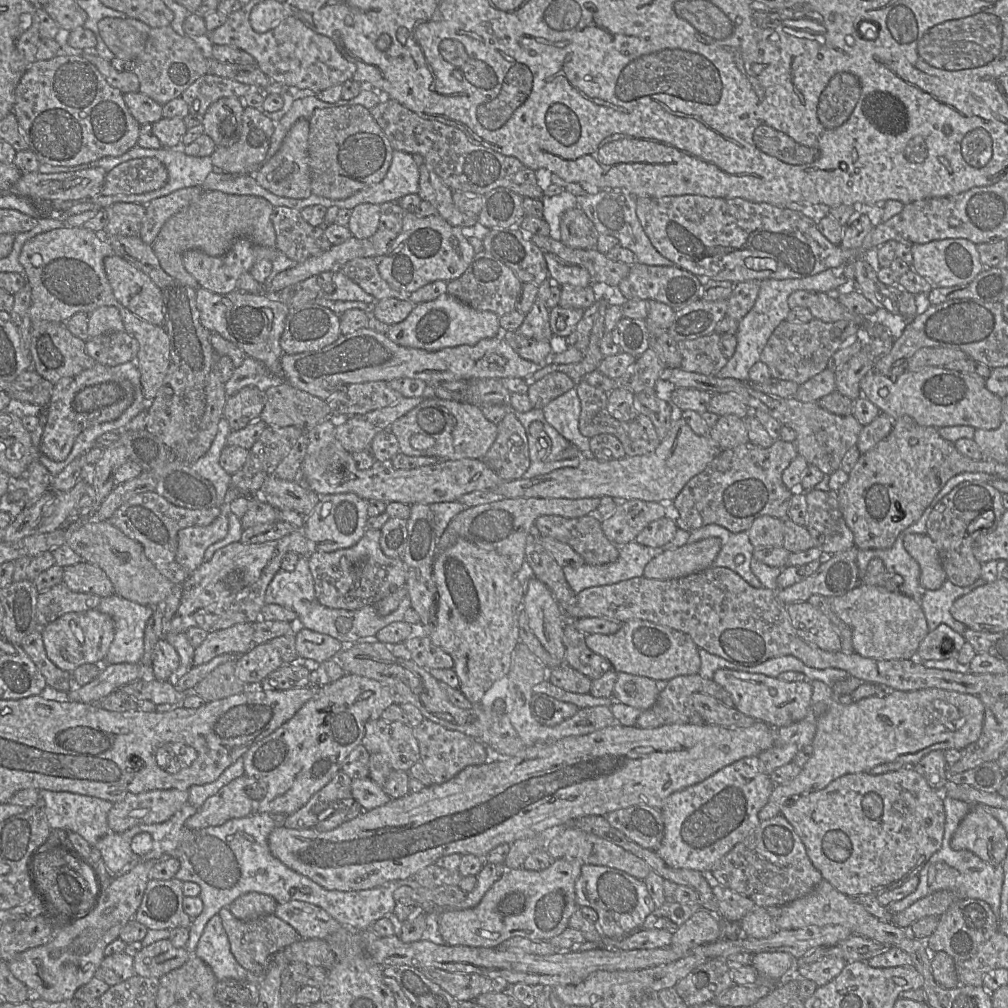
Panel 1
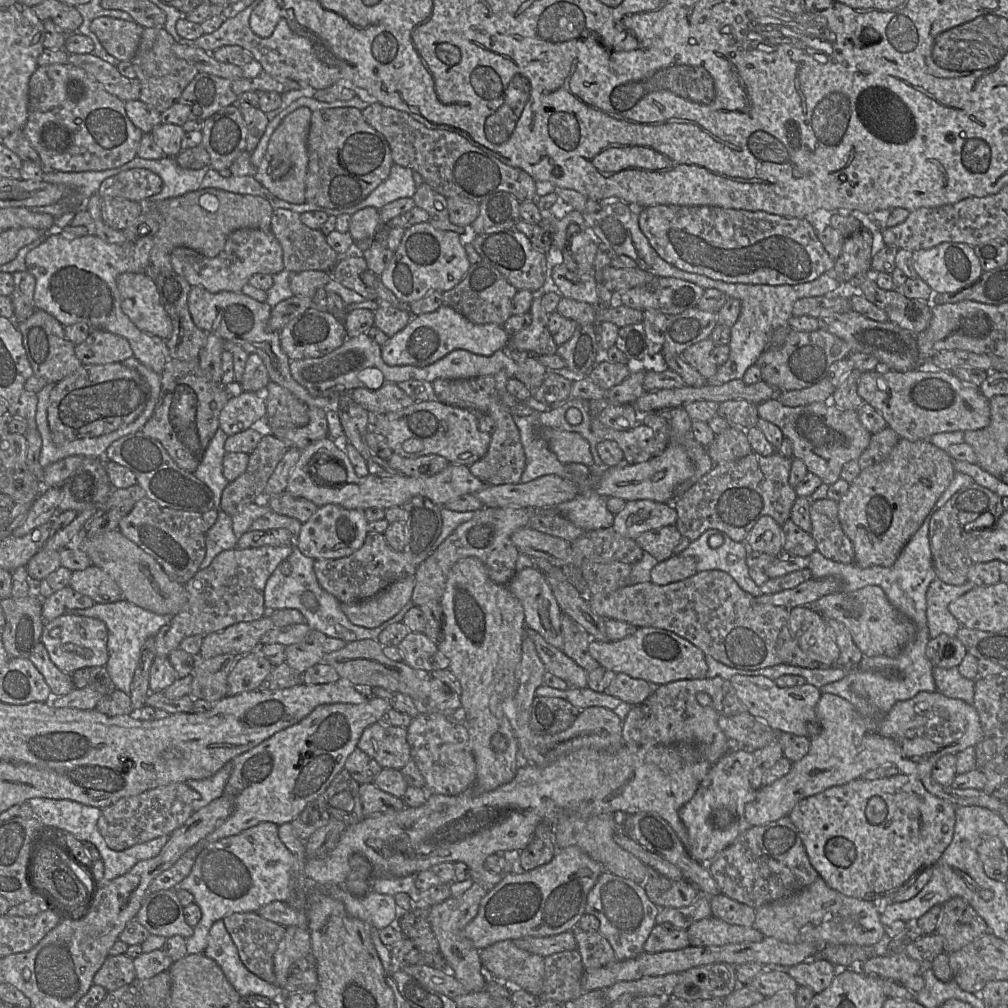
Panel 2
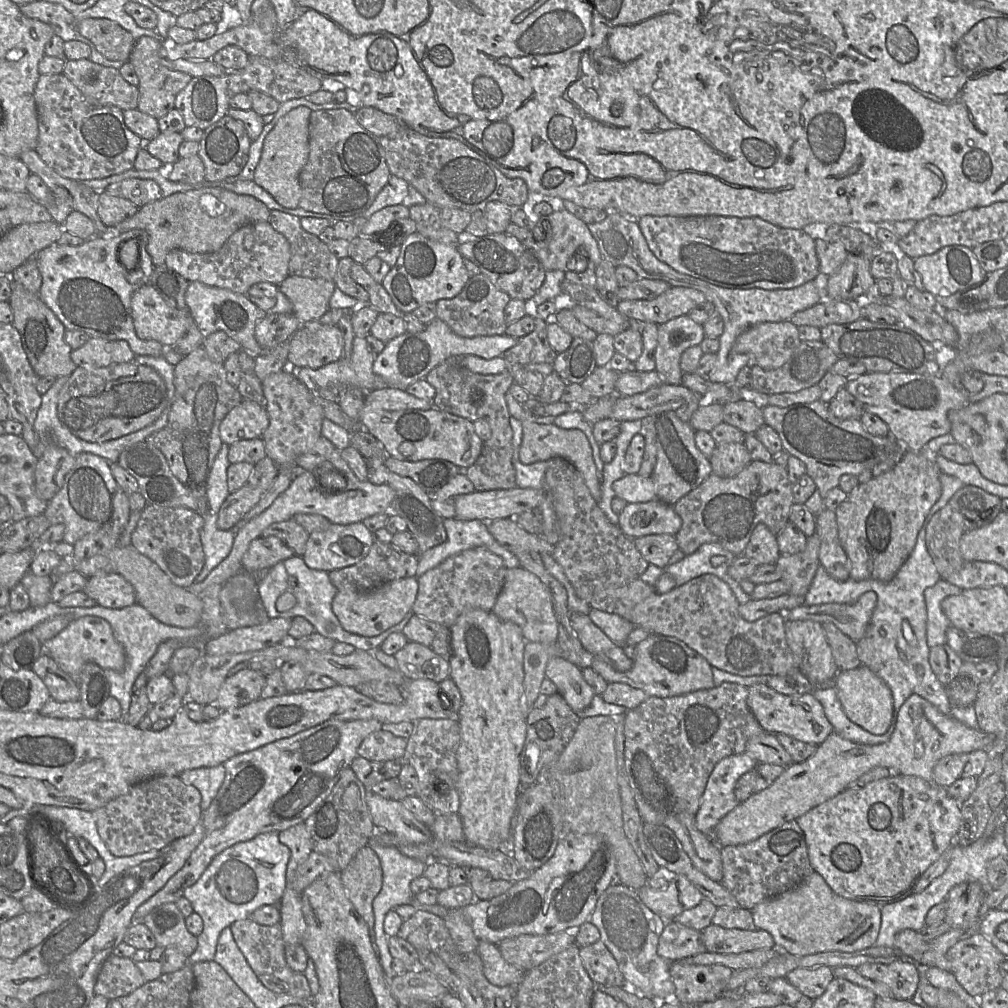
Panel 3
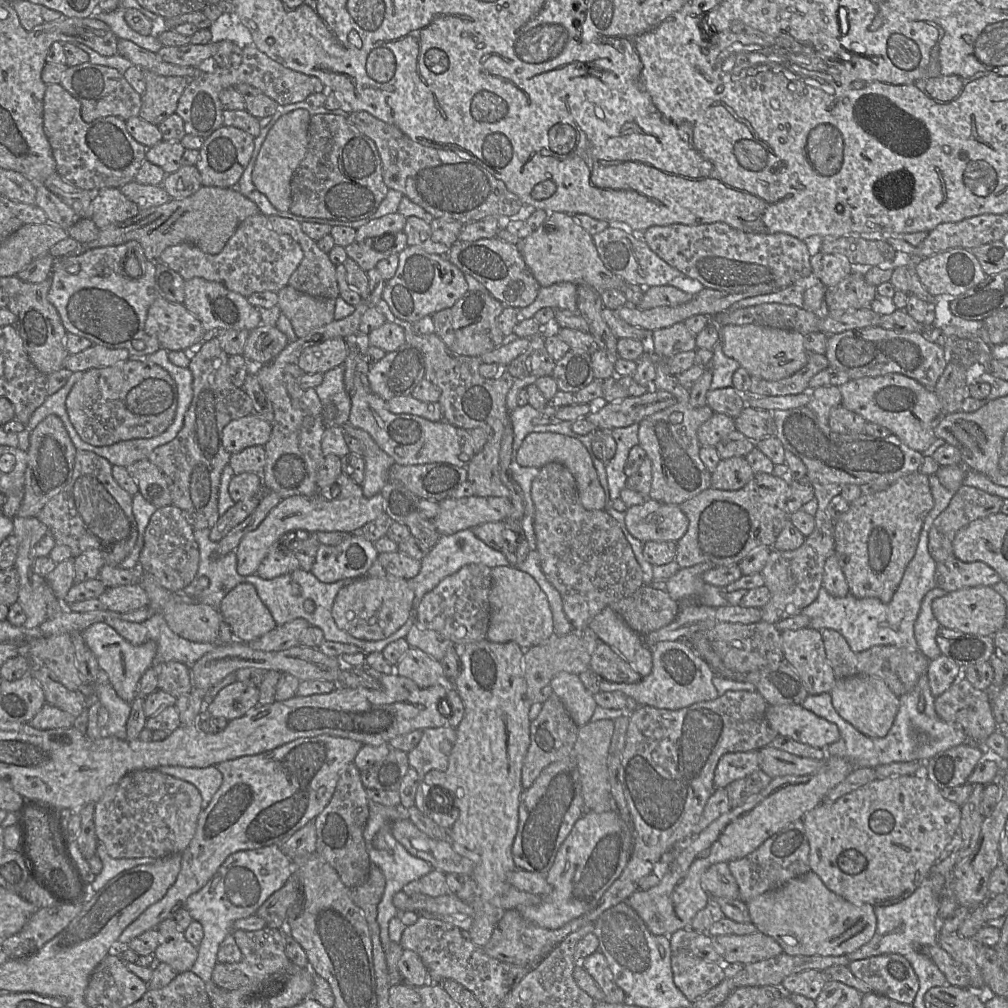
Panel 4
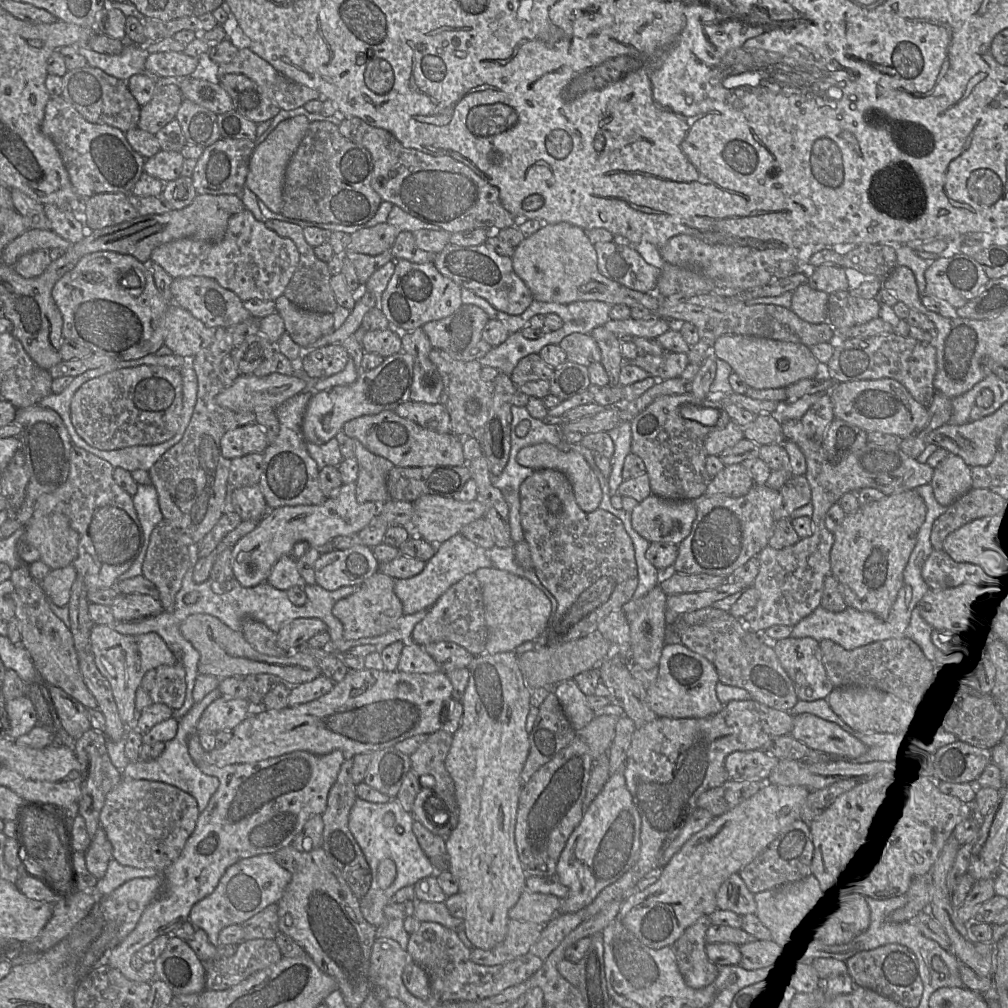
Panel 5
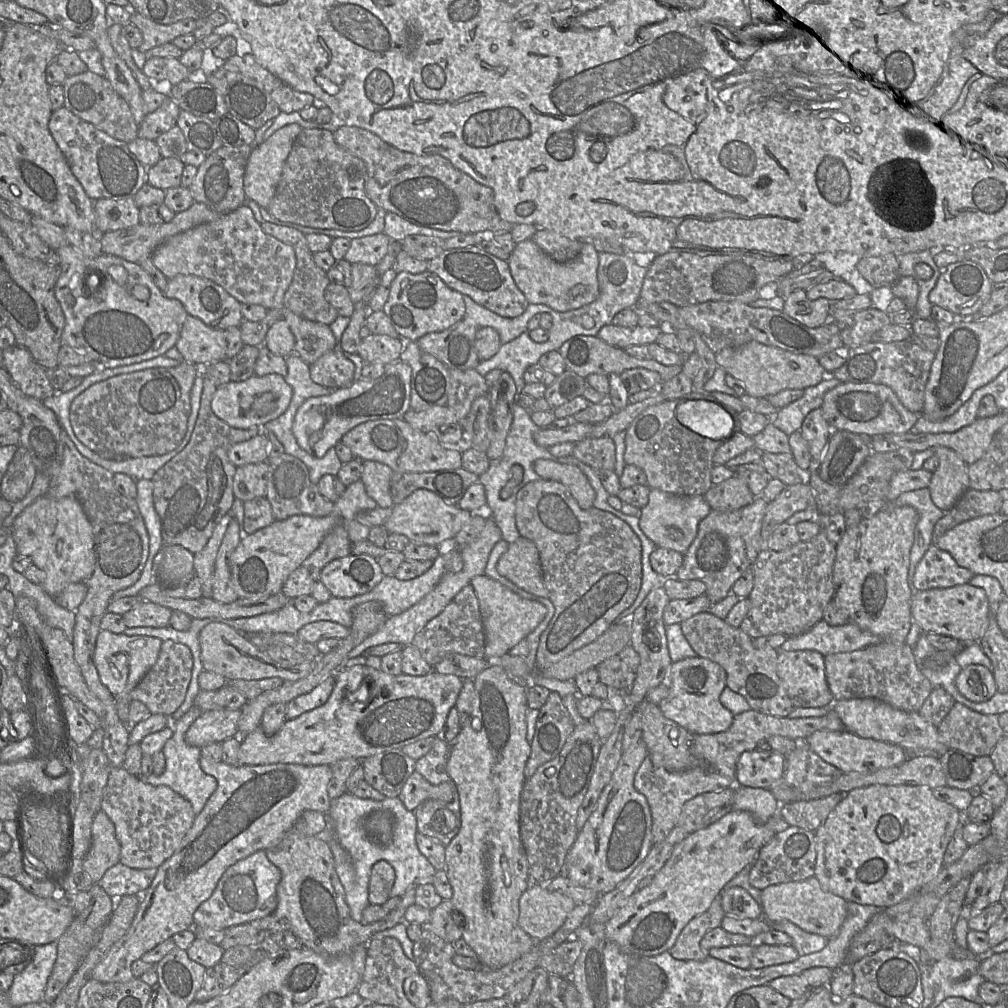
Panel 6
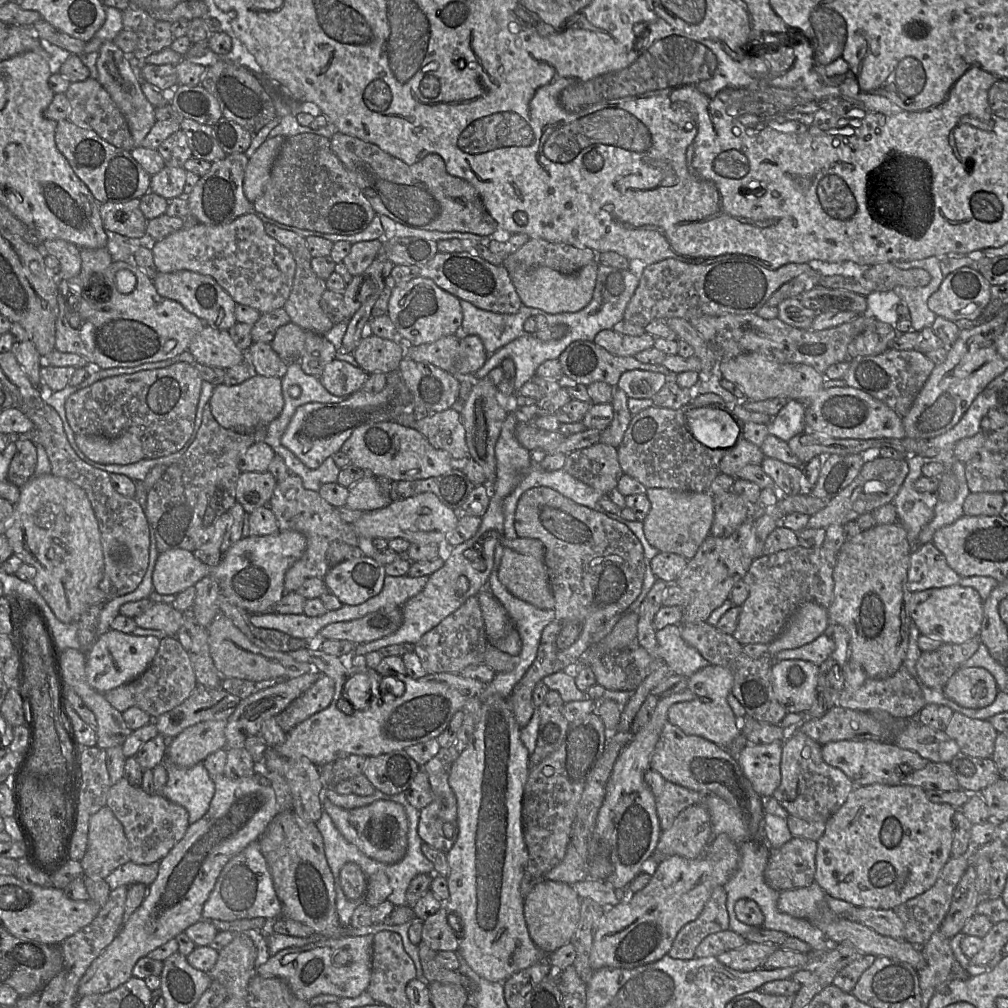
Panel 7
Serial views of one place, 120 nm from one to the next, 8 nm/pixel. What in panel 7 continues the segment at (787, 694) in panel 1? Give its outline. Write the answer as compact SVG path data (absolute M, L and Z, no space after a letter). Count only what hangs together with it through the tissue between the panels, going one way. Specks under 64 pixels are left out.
M841 740L822 745L823 760L840 769L855 786L871 784L902 785L902 779L917 770L923 769L930 761L917 752L901 748L892 742L873 740Z

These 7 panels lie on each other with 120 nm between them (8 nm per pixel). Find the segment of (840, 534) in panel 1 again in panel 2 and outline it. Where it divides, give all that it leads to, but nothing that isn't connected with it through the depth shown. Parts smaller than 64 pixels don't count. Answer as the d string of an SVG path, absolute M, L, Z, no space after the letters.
M828 497L812 501L810 519L819 552L837 562L854 562L853 544L842 529L837 501Z

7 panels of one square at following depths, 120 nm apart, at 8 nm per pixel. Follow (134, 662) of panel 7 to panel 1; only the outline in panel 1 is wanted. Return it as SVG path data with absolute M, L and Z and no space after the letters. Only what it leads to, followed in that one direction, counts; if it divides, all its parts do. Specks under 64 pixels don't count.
M97 608L85 612L64 614L42 628L44 648L48 658L69 673L87 663L100 664L114 639L114 622Z

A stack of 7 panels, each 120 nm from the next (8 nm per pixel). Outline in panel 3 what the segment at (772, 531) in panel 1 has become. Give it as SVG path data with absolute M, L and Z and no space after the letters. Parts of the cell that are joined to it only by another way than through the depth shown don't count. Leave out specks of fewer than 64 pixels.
M759 523L753 530L743 554L758 566L776 563L781 555L777 536L764 523Z

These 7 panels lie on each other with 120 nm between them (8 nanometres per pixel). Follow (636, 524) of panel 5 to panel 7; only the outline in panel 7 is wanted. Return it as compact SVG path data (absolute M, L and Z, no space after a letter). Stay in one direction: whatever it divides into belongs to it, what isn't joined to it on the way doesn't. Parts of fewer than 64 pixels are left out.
M647 488L651 510L643 520L648 542L660 552L675 553L687 560L693 558L710 534L714 519L714 500L710 492L683 492L666 488Z

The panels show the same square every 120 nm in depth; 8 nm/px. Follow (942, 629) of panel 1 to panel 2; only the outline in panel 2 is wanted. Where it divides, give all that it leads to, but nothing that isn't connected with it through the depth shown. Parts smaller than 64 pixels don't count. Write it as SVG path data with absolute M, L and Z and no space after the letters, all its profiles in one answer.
M940 634L930 638L926 645L926 656L933 667L958 667L966 654L965 646L956 636Z

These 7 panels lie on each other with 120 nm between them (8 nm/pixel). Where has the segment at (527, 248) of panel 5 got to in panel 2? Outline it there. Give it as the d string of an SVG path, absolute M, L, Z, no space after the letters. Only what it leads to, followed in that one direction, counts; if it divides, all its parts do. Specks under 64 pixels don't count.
M576 210L571 211L561 219L544 216L538 224L542 227L547 242L549 242L546 254L548 254L552 265L562 263L562 253L568 243L567 229L571 224L578 225L581 231L586 232L591 237L591 240L599 243L593 229L585 223L582 213Z

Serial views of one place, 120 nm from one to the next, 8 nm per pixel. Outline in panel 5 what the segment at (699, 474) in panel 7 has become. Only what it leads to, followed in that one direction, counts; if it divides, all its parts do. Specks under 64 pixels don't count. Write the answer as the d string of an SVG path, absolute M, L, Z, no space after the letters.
M691 392L661 396L631 421L631 452L639 456L646 467L652 494L665 500L694 500L705 494L711 477L706 471L704 442L708 434L716 431L714 426L685 419L680 414L684 404L722 409L721 400L696 398Z

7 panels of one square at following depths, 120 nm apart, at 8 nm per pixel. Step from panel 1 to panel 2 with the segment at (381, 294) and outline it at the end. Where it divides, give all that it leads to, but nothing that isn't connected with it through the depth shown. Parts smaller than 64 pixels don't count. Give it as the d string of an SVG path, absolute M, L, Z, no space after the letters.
M350 256L340 258L331 271L331 277L366 300L376 300L376 292L361 279L361 274L367 270L367 263L363 256Z

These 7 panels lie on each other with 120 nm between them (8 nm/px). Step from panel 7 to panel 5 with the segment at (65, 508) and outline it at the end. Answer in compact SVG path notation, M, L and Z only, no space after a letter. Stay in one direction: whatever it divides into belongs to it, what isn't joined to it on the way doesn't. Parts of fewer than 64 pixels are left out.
M62 513L32 518L24 528L23 542L35 547L50 569L69 566L77 558L79 534Z

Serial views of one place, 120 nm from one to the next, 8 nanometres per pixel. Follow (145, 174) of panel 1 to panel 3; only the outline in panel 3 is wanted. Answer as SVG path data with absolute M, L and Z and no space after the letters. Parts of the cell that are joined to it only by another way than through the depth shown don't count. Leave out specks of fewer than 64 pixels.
M128 178L110 184L105 191L130 200L138 208L162 198L161 188L152 179Z

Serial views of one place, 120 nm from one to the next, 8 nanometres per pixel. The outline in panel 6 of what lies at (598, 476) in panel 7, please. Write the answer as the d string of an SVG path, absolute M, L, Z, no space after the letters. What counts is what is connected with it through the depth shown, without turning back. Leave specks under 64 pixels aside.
M587 437L575 443L572 456L594 469L598 476L601 470L615 468L615 445L611 437Z

